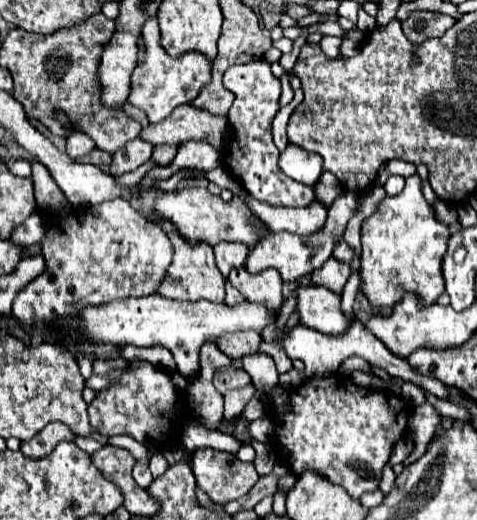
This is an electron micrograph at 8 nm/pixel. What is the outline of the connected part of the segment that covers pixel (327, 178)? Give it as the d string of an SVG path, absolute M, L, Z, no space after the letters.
M325 171L325 173L319 177L319 181L315 183L313 191L315 191L315 199L317 199L317 201L321 201L321 203L329 209L329 205L333 203L333 199L335 199L343 189L339 187L337 177Z

